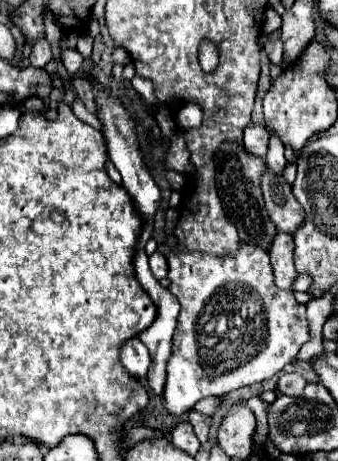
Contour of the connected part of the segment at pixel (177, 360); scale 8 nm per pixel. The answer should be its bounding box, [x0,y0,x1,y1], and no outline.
[163,236,309,416]

